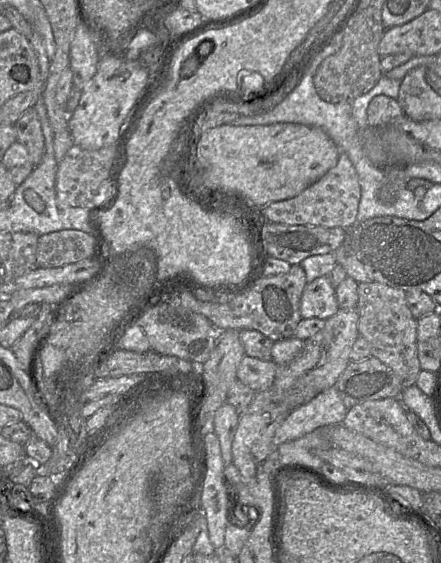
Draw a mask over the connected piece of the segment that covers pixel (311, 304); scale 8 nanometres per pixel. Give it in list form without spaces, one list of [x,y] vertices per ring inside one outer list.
[[[325,275],[307,283],[301,297],[302,319],[320,318],[327,320],[339,311],[336,289],[331,285],[330,275]]]

